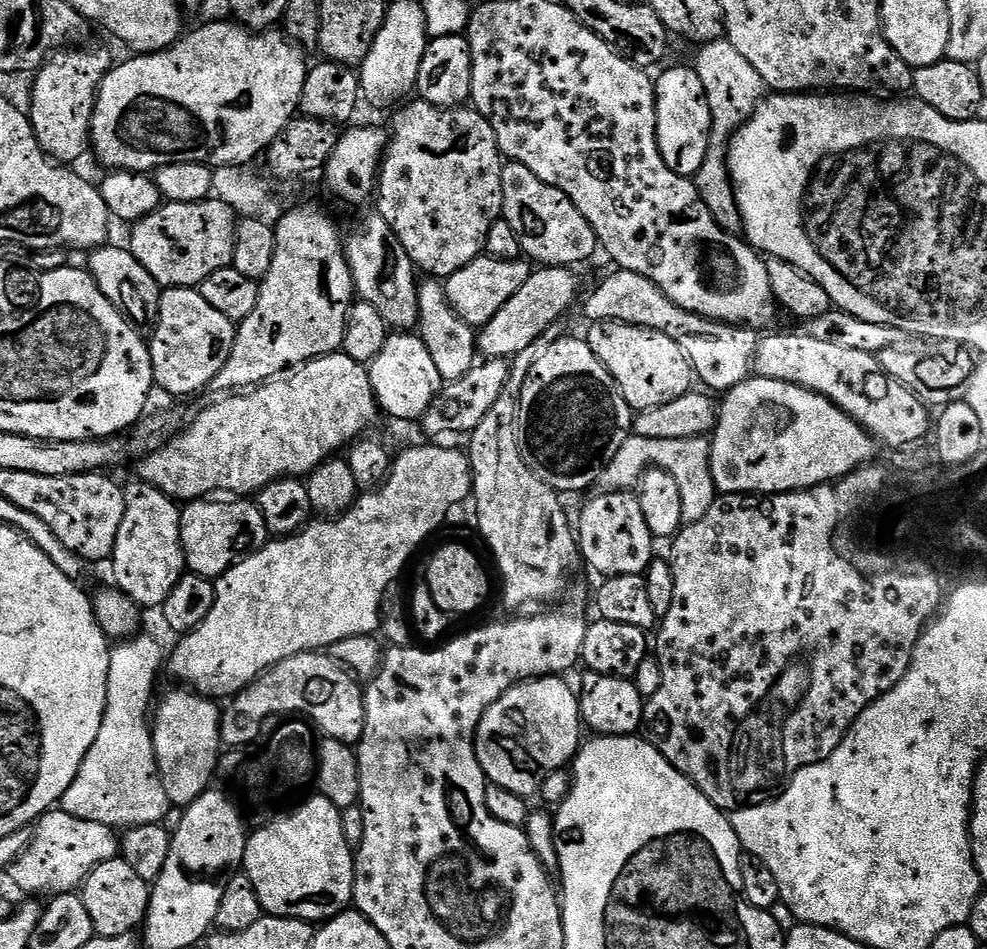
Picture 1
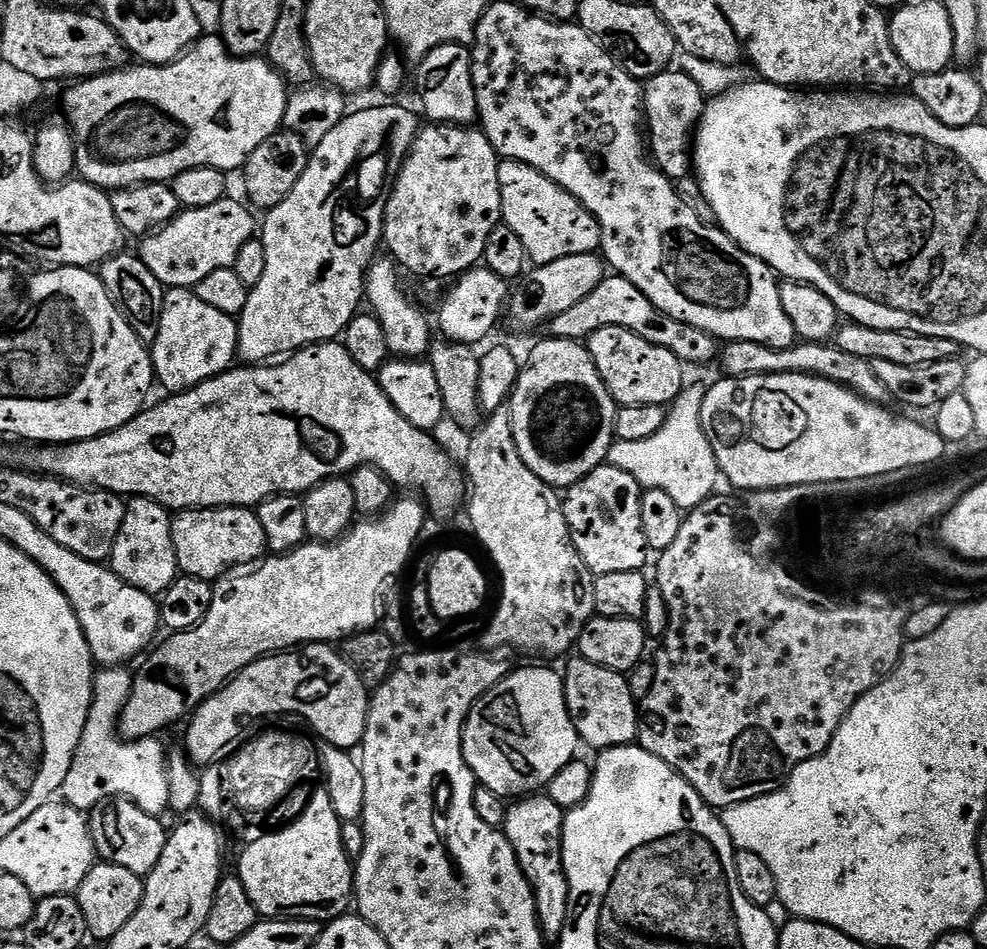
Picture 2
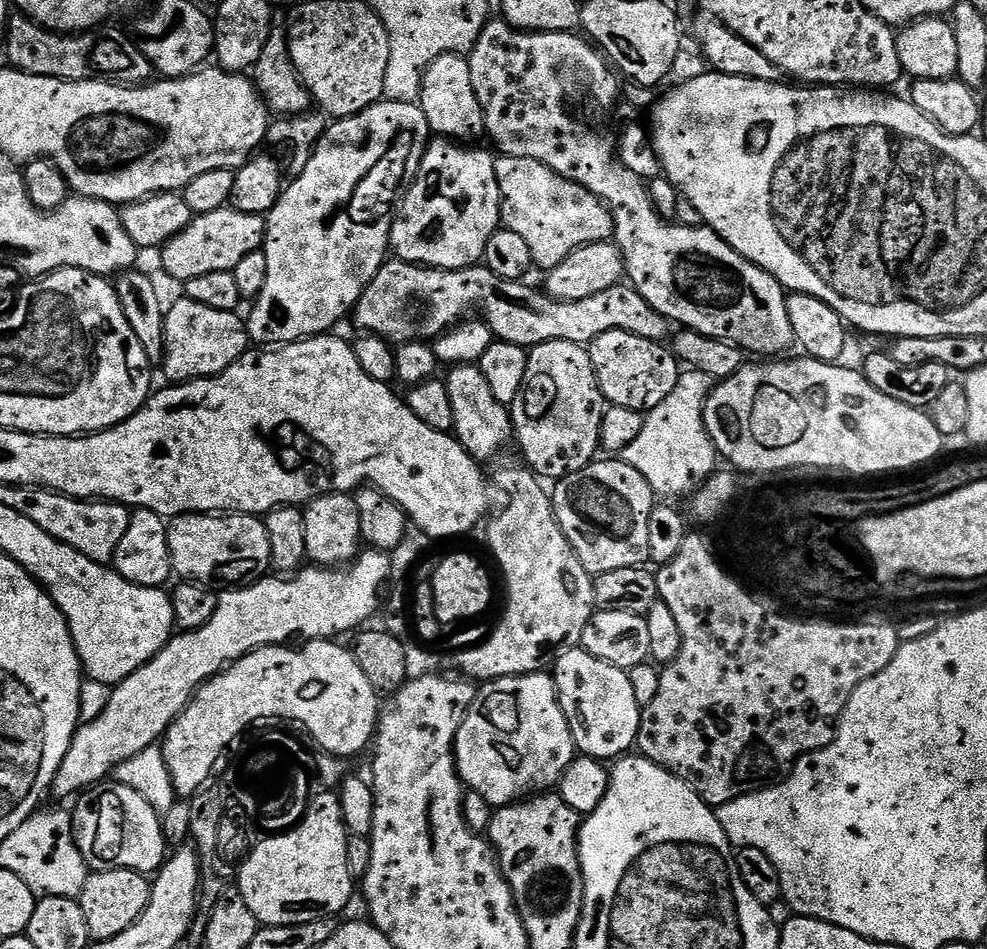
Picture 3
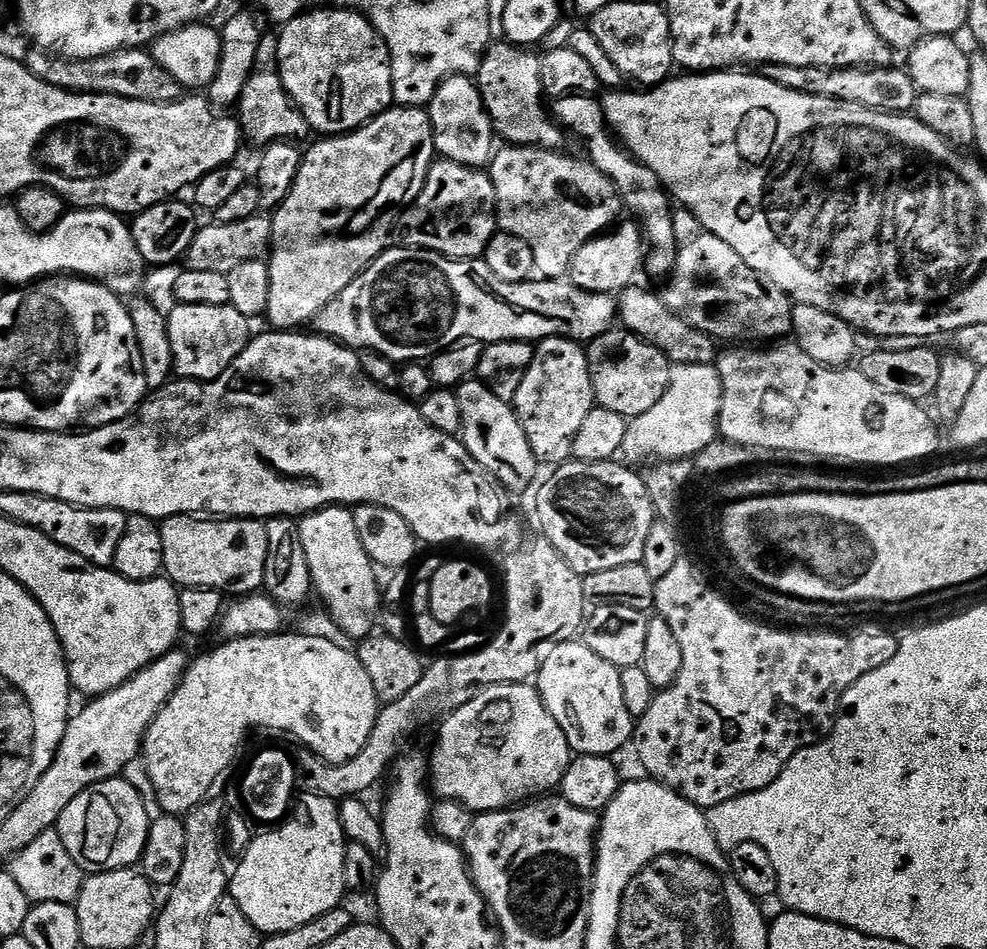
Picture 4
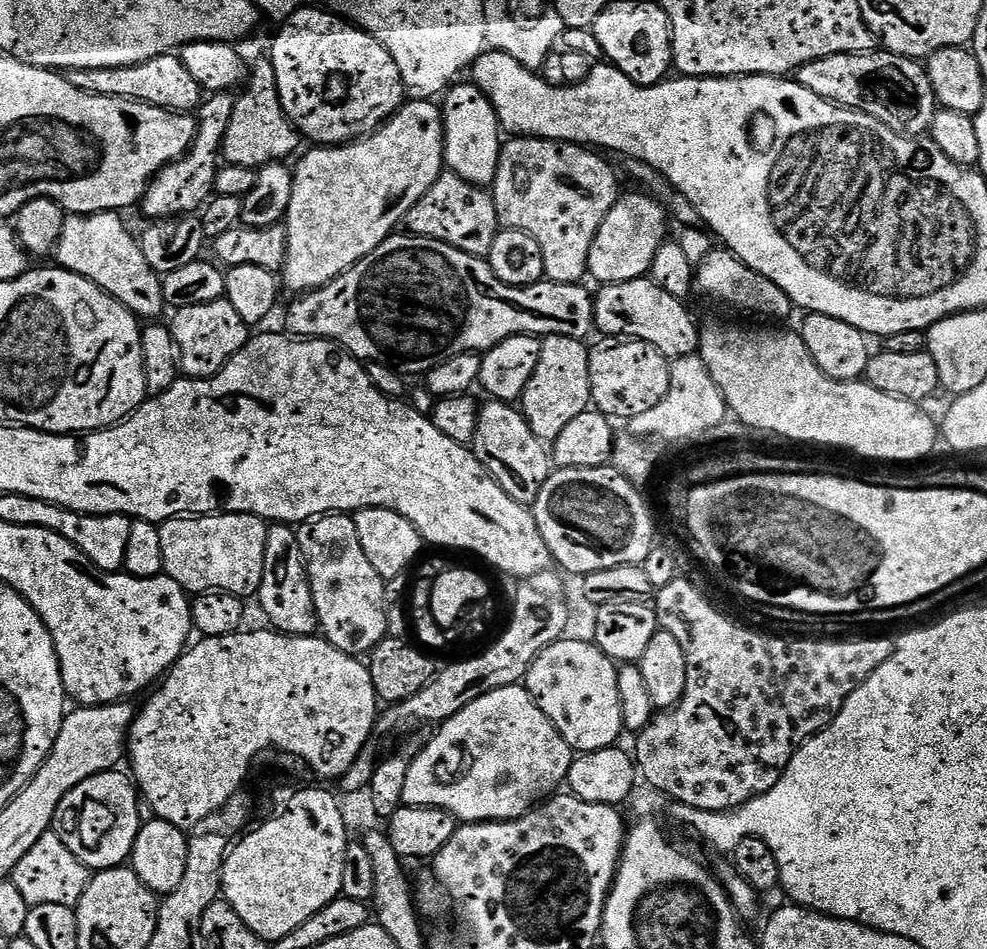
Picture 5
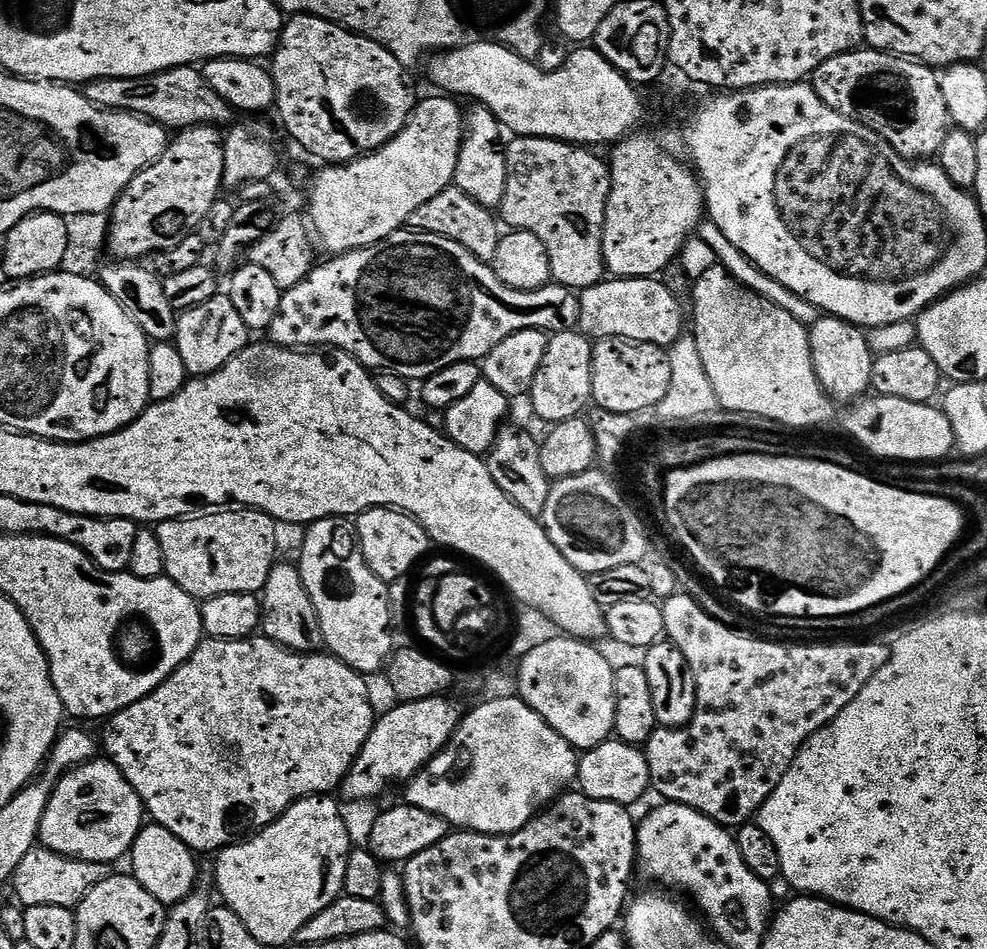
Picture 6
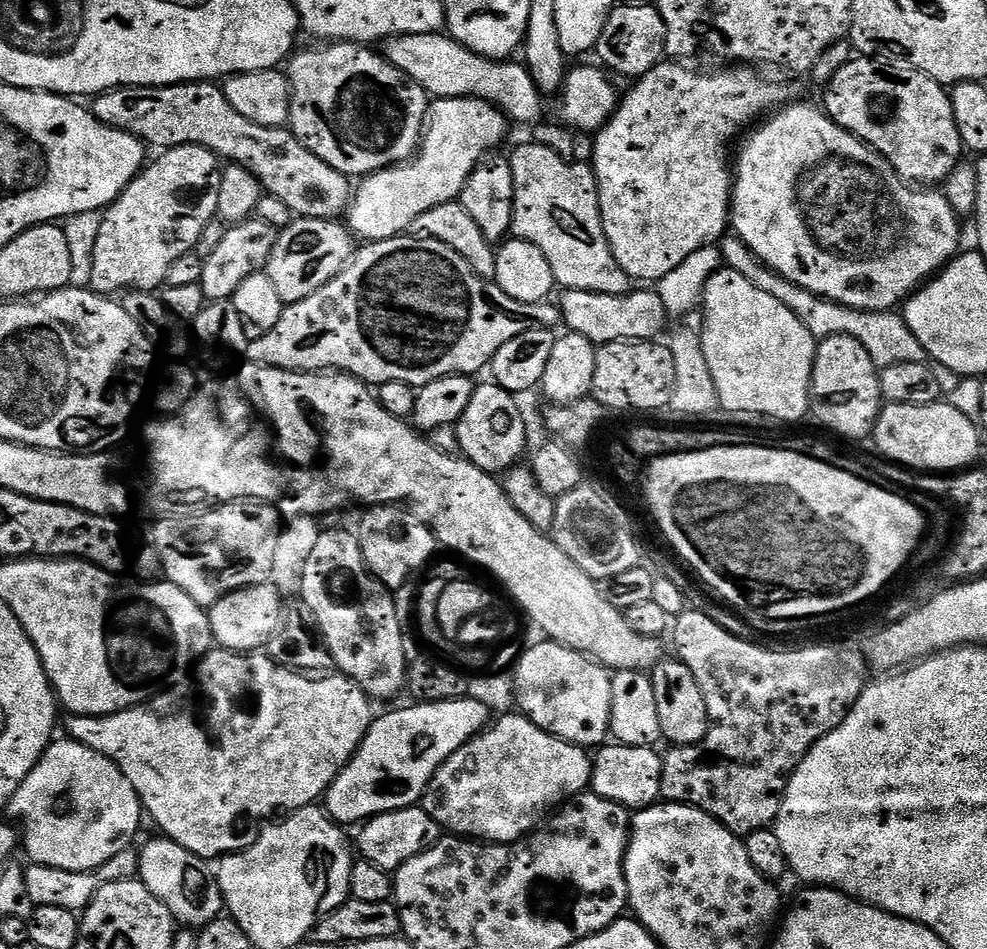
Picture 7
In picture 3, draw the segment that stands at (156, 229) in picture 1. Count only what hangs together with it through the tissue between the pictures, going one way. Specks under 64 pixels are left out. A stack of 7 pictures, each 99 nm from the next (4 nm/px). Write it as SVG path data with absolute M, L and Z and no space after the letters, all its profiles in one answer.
M231 206L196 216L190 226L186 226L184 233L175 236L159 253L160 260L164 263L164 272L173 276L177 282L202 278L202 274L233 272L242 258L263 249L265 227L264 216L242 214Z

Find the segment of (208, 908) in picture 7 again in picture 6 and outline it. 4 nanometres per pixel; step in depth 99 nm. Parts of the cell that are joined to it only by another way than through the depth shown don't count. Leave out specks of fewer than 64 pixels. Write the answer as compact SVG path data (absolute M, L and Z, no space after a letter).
M148 822L141 827L136 841L132 843L131 860L131 875L135 876L139 884L147 892L154 894L154 898L158 898L158 902L165 906L182 902L198 885L196 875L199 874L200 868L196 865L197 853L187 848L177 836L170 834L170 830L166 830L161 824Z

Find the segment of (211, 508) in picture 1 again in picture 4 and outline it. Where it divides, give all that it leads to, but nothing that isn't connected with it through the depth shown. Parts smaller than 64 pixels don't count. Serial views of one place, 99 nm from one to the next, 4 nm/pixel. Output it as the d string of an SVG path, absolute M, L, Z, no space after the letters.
M172 516L160 524L160 533L163 575L180 588L225 590L237 583L240 594L256 594L263 589L268 553L265 521Z

